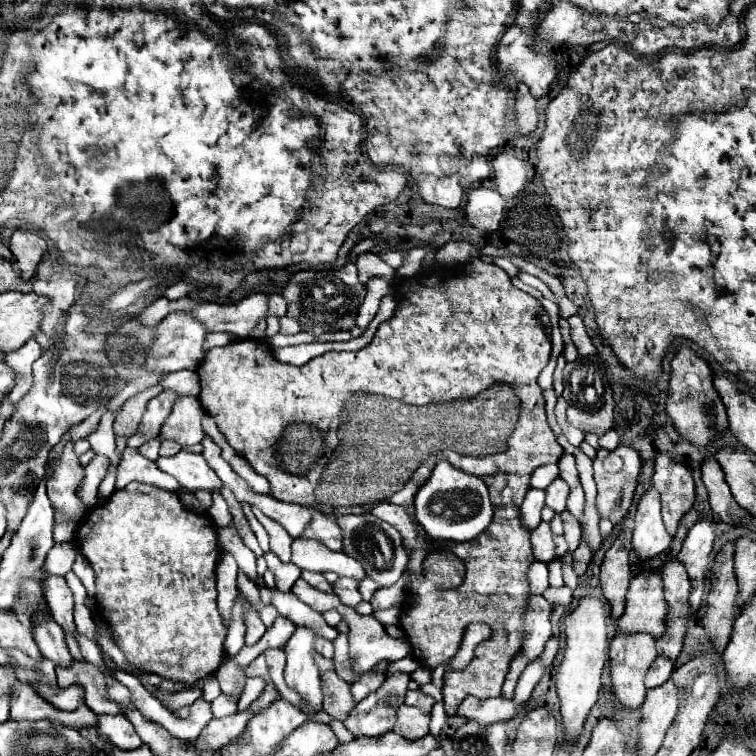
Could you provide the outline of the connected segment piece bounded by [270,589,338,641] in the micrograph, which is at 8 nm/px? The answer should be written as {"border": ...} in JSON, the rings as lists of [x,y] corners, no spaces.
{"border":[[[270,589],[270,593],[271,603],[281,616],[288,617],[297,626],[317,626],[318,635],[330,641],[336,639],[338,631],[325,622],[321,613],[300,601],[291,591],[280,592]]]}

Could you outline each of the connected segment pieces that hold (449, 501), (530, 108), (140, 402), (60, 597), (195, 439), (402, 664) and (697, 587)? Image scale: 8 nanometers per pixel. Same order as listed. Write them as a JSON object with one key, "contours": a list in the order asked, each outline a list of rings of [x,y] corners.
{"contours":[[[[438,461],[432,477],[420,487],[416,495],[416,519],[430,539],[470,541],[478,537],[492,521],[492,503],[486,483],[464,471],[454,469],[448,461]]],[[[518,85],[516,89],[516,125],[518,125],[518,135],[532,133],[538,123],[538,113],[536,113],[536,99],[530,95],[530,89],[526,85]]],[[[156,385],[156,387],[140,393],[140,395],[134,395],[130,401],[126,401],[124,407],[116,415],[116,423],[114,423],[116,435],[124,435],[124,437],[134,435],[134,431],[138,429],[138,423],[144,415],[144,407],[146,407],[148,399],[152,399],[160,391],[162,391],[162,386]]],[[[48,575],[48,579],[44,581],[44,595],[48,601],[48,609],[54,617],[54,621],[76,639],[76,625],[72,619],[72,611],[74,611],[74,597],[72,591],[66,583],[64,577],[58,575]]],[[[178,397],[170,417],[162,425],[158,439],[172,439],[182,447],[196,445],[204,439],[204,431],[200,425],[202,417],[204,409],[196,397]]],[[[406,657],[406,659],[398,659],[398,661],[394,661],[392,665],[390,665],[390,671],[388,671],[388,675],[390,673],[394,673],[394,669],[402,669],[402,671],[408,671],[408,673],[412,673],[412,671],[416,671],[418,667],[420,667],[420,663],[414,659],[414,657]]],[[[700,517],[698,523],[688,531],[682,551],[678,553],[678,559],[682,559],[682,565],[686,567],[692,581],[690,607],[694,607],[694,611],[698,611],[702,601],[712,545],[714,545],[714,523],[708,517]]]]}

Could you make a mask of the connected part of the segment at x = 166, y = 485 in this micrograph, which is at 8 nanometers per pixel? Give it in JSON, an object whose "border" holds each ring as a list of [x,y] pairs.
{"border":[[[126,447],[122,453],[122,461],[118,465],[118,471],[116,471],[116,489],[122,489],[132,481],[148,483],[158,489],[166,489],[166,491],[174,491],[174,493],[188,491],[172,475],[160,471],[154,461],[142,457],[136,449]]]}

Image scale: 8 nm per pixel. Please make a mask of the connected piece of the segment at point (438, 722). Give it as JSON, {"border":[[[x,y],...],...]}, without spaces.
{"border":[[[442,701],[434,704],[430,718],[429,733],[438,736],[448,718]]]}

